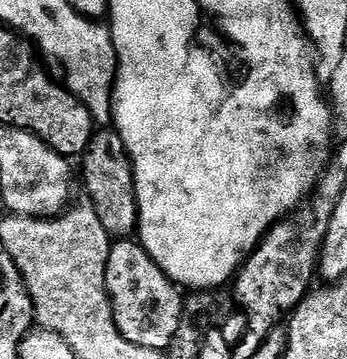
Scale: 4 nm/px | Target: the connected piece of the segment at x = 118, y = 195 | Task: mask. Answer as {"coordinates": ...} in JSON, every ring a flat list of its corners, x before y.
{"coordinates":[[115,129,97,130,83,153,82,162,87,202,91,203,94,213,98,213,98,221,102,221,102,229,106,229,108,238,117,241,135,236,138,231,136,178,122,137]]}

